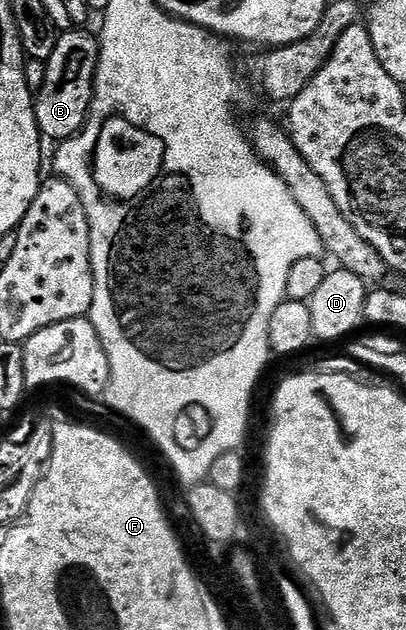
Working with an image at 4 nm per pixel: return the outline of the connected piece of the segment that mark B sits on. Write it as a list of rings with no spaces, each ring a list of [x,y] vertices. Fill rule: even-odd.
[[[73,28],[61,33],[58,44],[54,44],[54,53],[50,55],[50,60],[44,63],[46,76],[42,80],[42,88],[35,91],[34,101],[36,104],[36,123],[41,135],[45,139],[53,138],[53,143],[65,142],[68,138],[73,138],[86,124],[90,104],[92,103],[92,93],[94,92],[94,80],[96,79],[96,69],[100,59],[100,39],[95,33],[91,34],[88,28]]]

